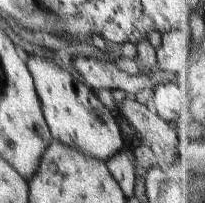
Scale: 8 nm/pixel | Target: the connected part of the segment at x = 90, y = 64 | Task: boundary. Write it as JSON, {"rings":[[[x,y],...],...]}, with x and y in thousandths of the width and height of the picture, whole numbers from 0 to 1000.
{"rings":[[[434,271],[361,281],[361,340],[410,419],[454,458],[488,443],[610,448],[620,468],[659,468],[698,438],[746,443],[800,374],[761,350],[707,355],[702,369],[629,369],[532,305],[483,300]]]}

